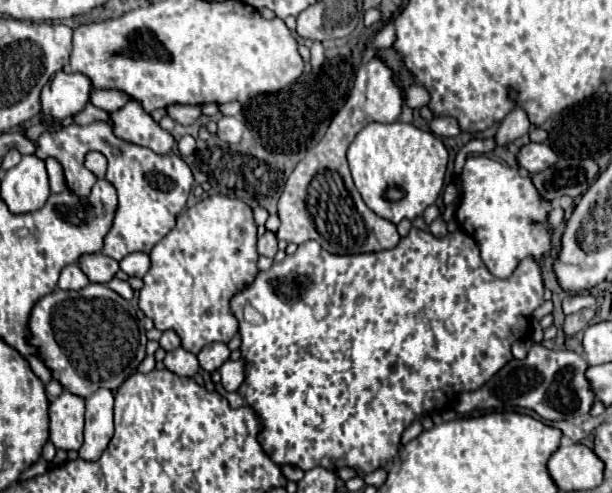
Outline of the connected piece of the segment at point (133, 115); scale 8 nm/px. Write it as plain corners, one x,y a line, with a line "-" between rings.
129,101
115,113
109,113
109,121
113,125
113,133
119,139
147,147
157,155
169,153
171,147
175,145
175,139
171,137
171,133
161,129
151,119
151,115
145,113
141,105
137,105
137,101

